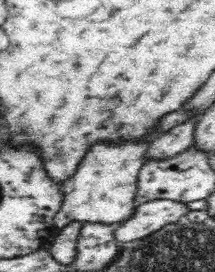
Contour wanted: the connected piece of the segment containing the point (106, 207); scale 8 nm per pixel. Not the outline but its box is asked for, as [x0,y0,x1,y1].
[55,109,188,229]

